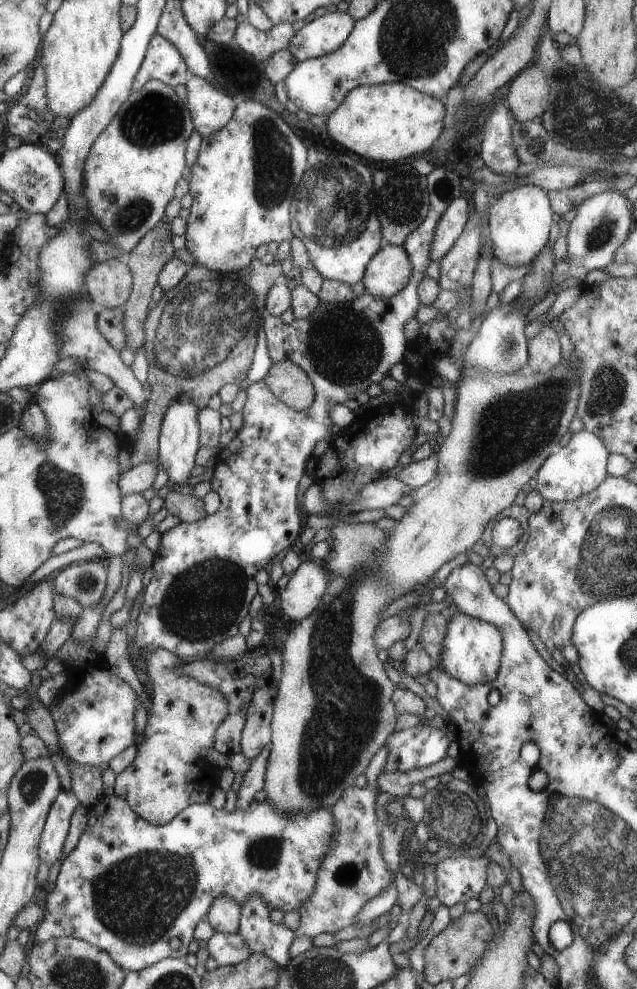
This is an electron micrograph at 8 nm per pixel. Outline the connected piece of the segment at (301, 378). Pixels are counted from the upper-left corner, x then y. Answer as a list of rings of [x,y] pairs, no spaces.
[[[290,360],[273,363],[264,382],[293,409],[304,410],[314,402],[315,390],[307,371]]]

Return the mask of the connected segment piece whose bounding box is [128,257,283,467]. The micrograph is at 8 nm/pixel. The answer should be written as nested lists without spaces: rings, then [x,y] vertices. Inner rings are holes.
[[[275,257],[268,265],[258,264],[254,268],[244,268],[239,272],[221,274],[203,266],[193,265],[184,276],[184,280],[170,292],[163,292],[162,299],[148,311],[147,339],[144,340],[144,352],[148,356],[148,401],[141,413],[140,432],[134,438],[132,452],[129,452],[128,466],[159,459],[159,432],[162,430],[164,414],[172,402],[188,398],[196,408],[208,407],[208,402],[222,390],[224,384],[239,385],[250,370],[254,348],[257,344],[258,322],[265,314],[265,301],[268,291],[276,278],[282,273],[282,261]]]

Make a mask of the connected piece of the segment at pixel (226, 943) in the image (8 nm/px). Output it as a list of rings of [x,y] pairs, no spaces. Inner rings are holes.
[[[215,932],[207,941],[207,949],[210,957],[219,966],[234,966],[251,955],[246,940],[240,933],[226,934]]]

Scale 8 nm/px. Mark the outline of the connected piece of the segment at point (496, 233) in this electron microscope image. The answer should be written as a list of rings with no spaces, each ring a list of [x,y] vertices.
[[[525,185],[500,195],[488,212],[494,258],[507,266],[532,264],[532,260],[536,260],[536,256],[548,244],[548,235],[554,222],[553,215],[551,197],[543,188]]]

